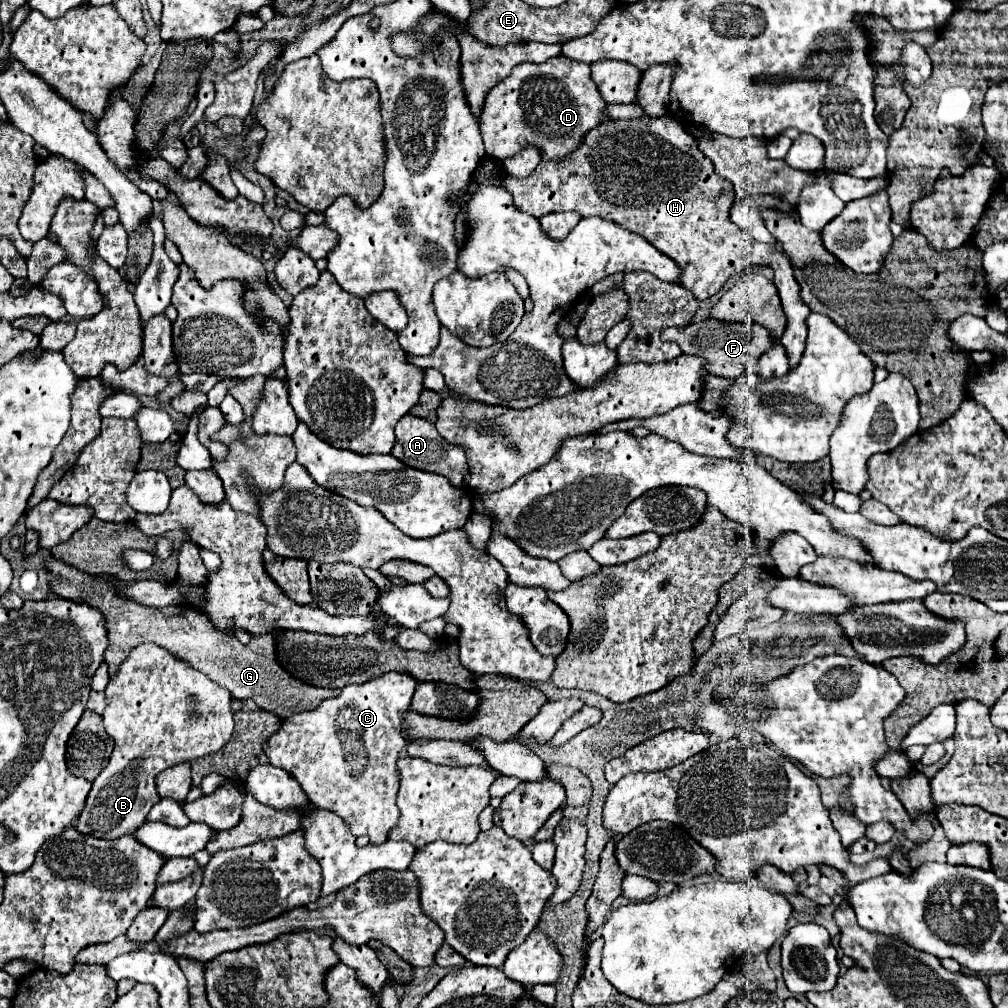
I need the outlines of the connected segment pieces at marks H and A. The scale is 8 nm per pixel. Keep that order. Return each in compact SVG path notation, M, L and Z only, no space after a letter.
M658 116L658 118L634 118L634 120L610 120L608 124L600 124L584 136L584 142L576 152L570 152L562 162L558 160L542 160L536 170L528 178L514 178L510 176L502 162L492 156L482 156L476 172L468 182L468 188L456 196L460 202L460 210L456 214L456 246L462 248L468 240L468 218L466 218L466 204L470 202L476 188L482 184L496 184L502 186L512 194L512 204L520 212L528 212L530 216L542 218L552 212L572 210L580 216L600 216L610 220L630 232L644 236L650 244L654 244L662 254L670 256L678 268L682 270L678 276L680 286L688 288L698 300L706 300L714 296L730 276L740 274L750 264L750 242L752 236L748 232L738 230L736 224L730 222L730 208L734 202L734 190L728 180L722 180L714 164L698 150L696 140L684 130L684 126L674 120L672 116Z
M406 414L400 418L400 422L396 424L396 444L392 448L392 456L398 458L402 464L416 468L416 470L424 470L424 472L434 472L434 474L442 474L444 478L448 478L454 486L458 488L466 488L468 486L468 462L466 462L466 454L460 446L448 444L436 430L436 426L428 420L416 418L412 414Z

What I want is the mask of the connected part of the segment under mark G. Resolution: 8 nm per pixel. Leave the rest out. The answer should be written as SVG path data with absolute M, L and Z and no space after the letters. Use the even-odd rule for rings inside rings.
M48 554L44 560L44 568L48 570L50 578L50 590L64 598L78 604L88 604L92 608L100 608L104 612L104 622L108 624L108 648L104 652L104 660L110 668L110 676L116 674L122 660L130 654L132 648L144 642L154 642L158 646L164 646L172 656L178 660L188 662L198 672L206 674L212 682L218 686L230 690L230 694L236 700L252 698L262 710L276 712L280 718L292 716L296 712L306 712L308 708L318 706L324 698L336 696L338 690L324 690L310 684L304 684L296 678L292 678L274 658L276 642L272 634L264 636L252 636L250 644L242 644L238 638L224 638L226 632L220 632L210 620L208 614L200 612L198 608L192 608L188 604L180 606L166 606L166 608L150 608L144 604L138 604L130 600L128 596L120 594L114 586L104 584L92 578L86 572L80 572L76 568L70 568L70 564L60 562L60 558Z

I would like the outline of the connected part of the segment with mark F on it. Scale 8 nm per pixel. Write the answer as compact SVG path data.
M708 318L700 324L690 324L688 328L666 328L664 340L674 340L680 344L684 354L700 356L704 358L706 372L722 378L738 378L744 372L754 372L756 370L756 360L766 354L770 348L776 346L776 340L770 336L770 332L760 326L752 324L752 320L746 322L722 322L716 318Z

